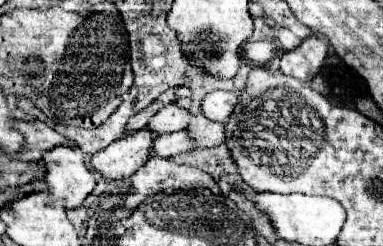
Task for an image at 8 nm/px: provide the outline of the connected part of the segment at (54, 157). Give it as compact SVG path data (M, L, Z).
M61 145L47 151L43 159L47 163L45 181L49 185L49 193L63 199L67 209L81 207L97 185L95 175L83 163L83 153Z

